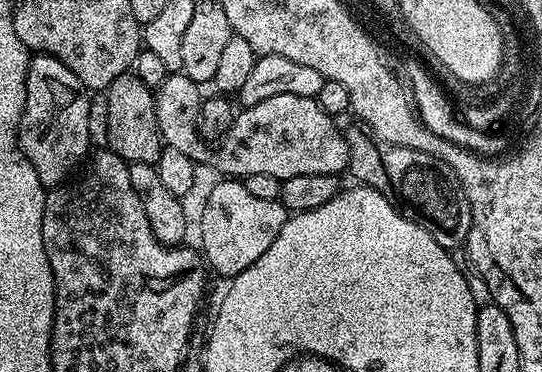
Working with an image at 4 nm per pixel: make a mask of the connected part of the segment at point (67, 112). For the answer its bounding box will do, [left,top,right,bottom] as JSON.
[17,52,91,188]

